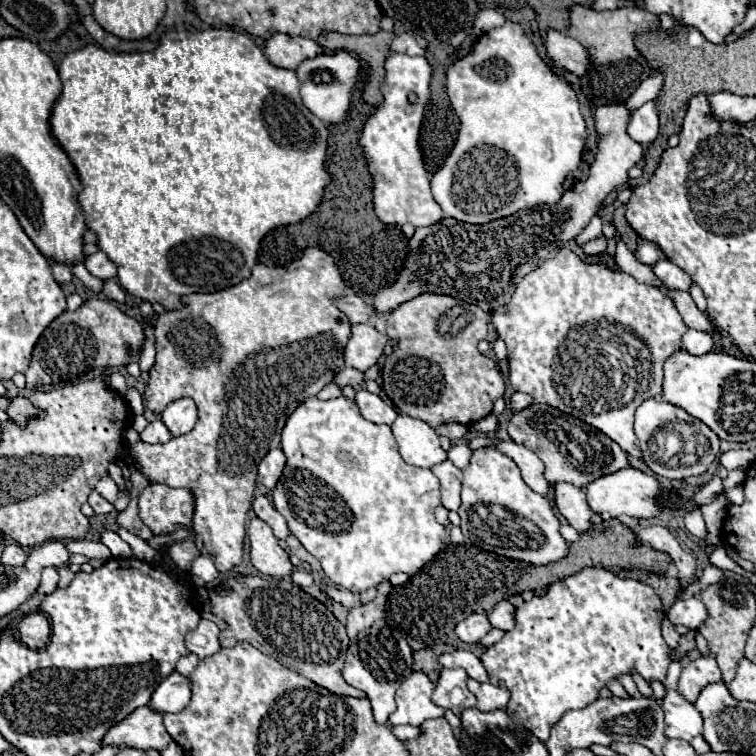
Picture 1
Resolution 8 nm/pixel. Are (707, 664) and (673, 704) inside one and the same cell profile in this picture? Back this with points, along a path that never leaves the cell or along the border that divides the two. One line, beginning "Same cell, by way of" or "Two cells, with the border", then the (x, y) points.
Two cells, with the border (684, 662), (679, 681), (677, 682), (677, 692), (687, 702), (694, 704)

